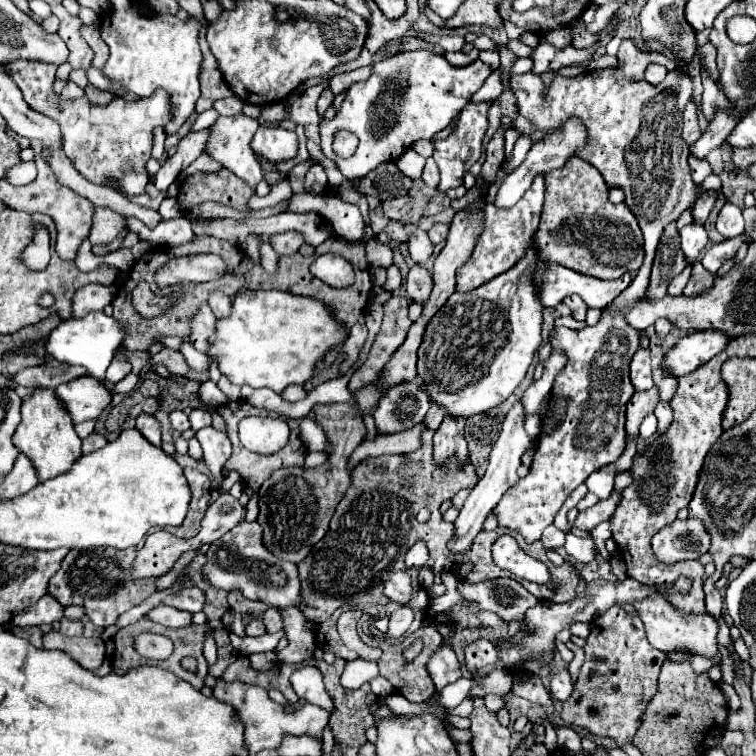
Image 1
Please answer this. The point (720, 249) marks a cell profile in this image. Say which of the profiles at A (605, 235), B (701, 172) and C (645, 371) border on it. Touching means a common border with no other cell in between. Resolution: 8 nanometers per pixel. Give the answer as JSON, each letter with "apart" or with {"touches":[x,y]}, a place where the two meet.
{"A":"apart","B":"apart","C":"apart"}

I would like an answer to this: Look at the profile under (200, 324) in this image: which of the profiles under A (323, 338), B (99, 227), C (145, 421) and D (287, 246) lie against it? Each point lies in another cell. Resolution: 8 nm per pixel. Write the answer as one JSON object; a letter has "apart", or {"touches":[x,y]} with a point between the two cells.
{"A":{"touches":[215,336]},"B":"apart","C":"apart","D":"apart"}

